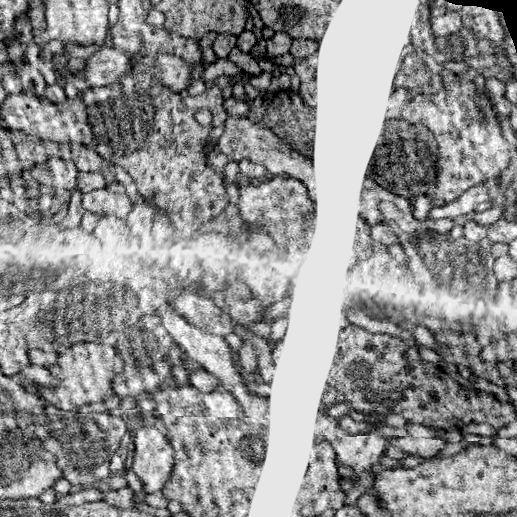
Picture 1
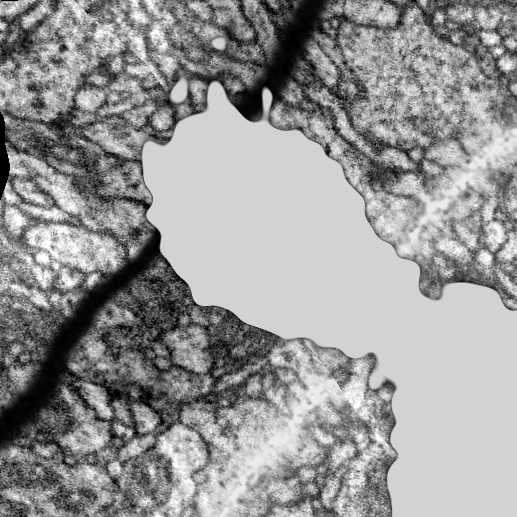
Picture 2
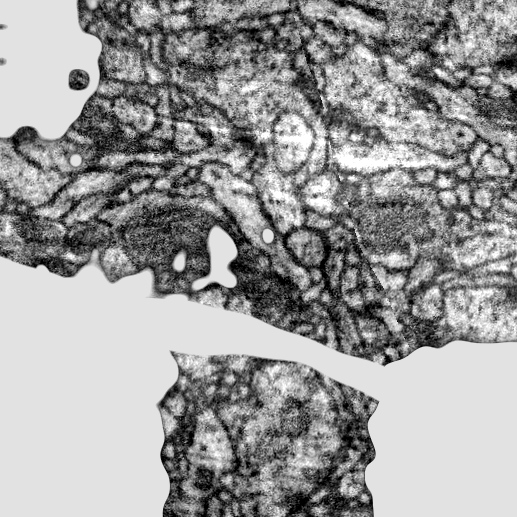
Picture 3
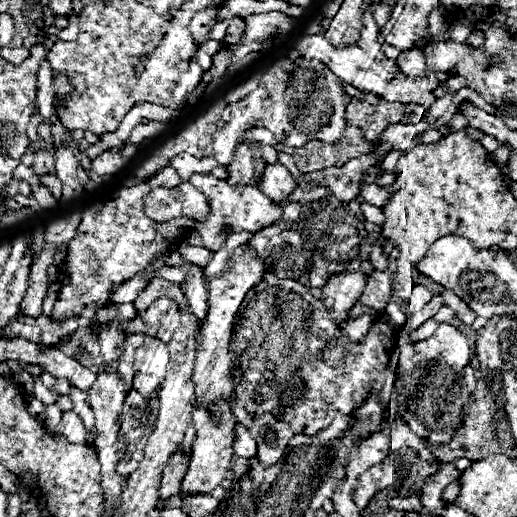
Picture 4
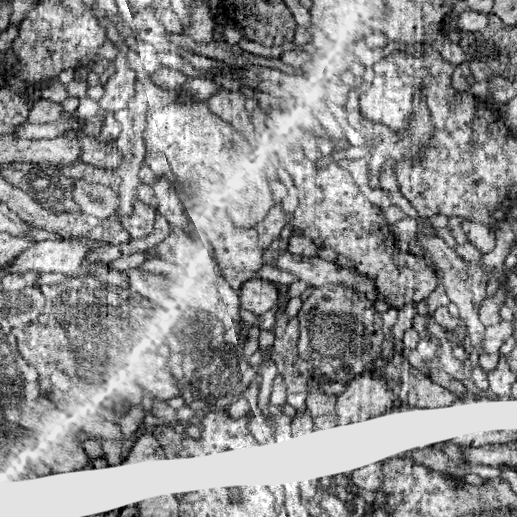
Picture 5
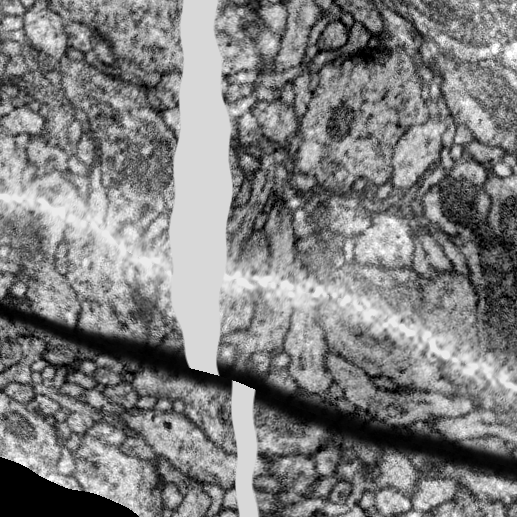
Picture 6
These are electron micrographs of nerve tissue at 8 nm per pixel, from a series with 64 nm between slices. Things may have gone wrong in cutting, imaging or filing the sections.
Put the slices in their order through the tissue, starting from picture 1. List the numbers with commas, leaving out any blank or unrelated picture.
1, 6, 3, 5, 4, 2

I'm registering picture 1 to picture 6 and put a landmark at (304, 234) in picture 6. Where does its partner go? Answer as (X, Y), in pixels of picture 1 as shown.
(170, 345)

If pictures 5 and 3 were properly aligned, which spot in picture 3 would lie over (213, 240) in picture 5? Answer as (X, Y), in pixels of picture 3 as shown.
(265, 193)

